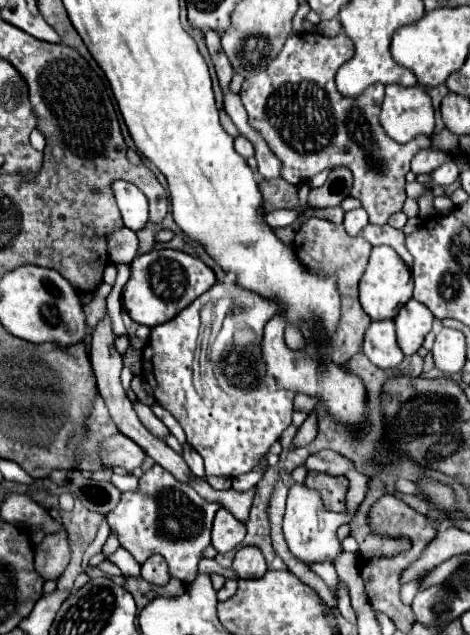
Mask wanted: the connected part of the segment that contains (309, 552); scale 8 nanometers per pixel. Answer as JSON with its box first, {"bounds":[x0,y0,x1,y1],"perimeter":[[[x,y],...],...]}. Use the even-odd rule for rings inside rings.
{"bounds":[284,472,369,566],"perimeter":[[[347,472],[345,474],[350,482],[350,488],[346,496],[346,512],[345,514],[334,514],[328,512],[326,508],[322,508],[322,500],[320,494],[314,490],[308,490],[302,484],[294,484],[288,492],[288,500],[286,500],[286,514],[284,514],[284,536],[288,542],[290,552],[302,560],[304,564],[312,566],[316,562],[326,562],[326,560],[336,560],[336,556],[340,556],[342,546],[336,540],[336,530],[342,524],[348,524],[352,516],[360,506],[360,500],[366,494],[366,482],[369,482],[369,477],[354,472]]]}

